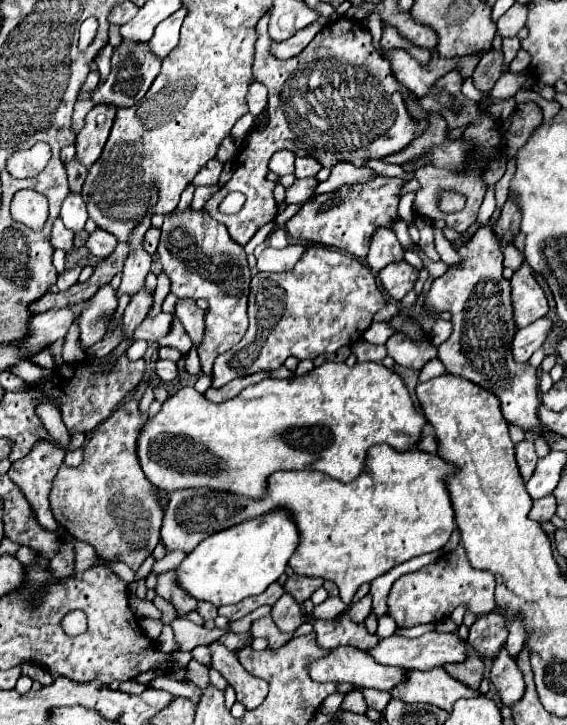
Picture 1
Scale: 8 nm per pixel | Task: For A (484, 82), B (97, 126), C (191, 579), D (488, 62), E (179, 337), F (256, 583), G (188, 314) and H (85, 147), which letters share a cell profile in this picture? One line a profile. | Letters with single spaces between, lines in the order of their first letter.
A D
B H
C F
E
G

